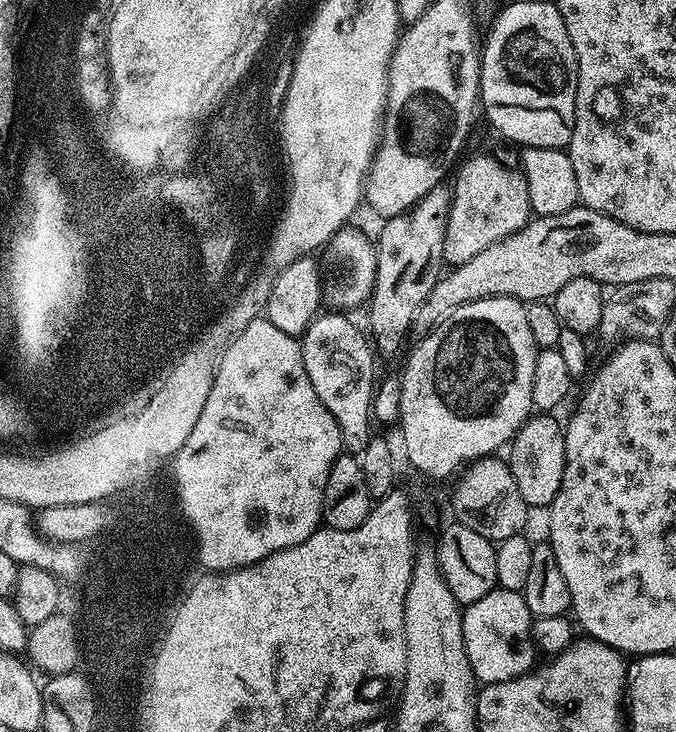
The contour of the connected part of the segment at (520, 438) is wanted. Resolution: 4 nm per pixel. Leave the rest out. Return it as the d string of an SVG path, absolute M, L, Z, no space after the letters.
M532 414L510 441L512 453L506 456L509 470L518 482L518 491L528 503L529 509L547 509L554 502L562 486L562 470L566 466L566 446L564 428L552 414Z

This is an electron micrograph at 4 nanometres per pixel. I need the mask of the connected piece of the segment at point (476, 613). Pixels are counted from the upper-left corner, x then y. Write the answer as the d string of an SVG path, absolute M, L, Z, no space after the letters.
M499 586L478 602L463 609L462 638L466 658L470 660L473 677L481 685L497 684L527 676L537 667L538 649L532 639L532 611L526 606L523 595Z

